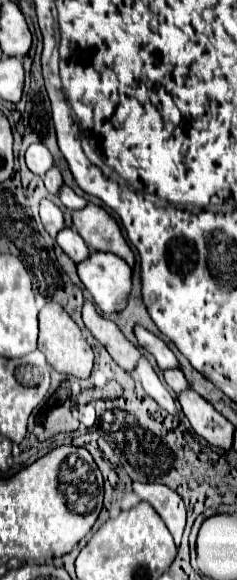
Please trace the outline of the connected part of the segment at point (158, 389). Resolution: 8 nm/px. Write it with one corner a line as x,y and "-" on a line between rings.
142,358
136,366
136,376
142,384
142,388
146,390
146,394
150,398
154,398
166,412
176,414
176,404
174,404
174,396
168,392
168,388
160,382
158,374
154,372
154,368
150,366
150,362
146,358

